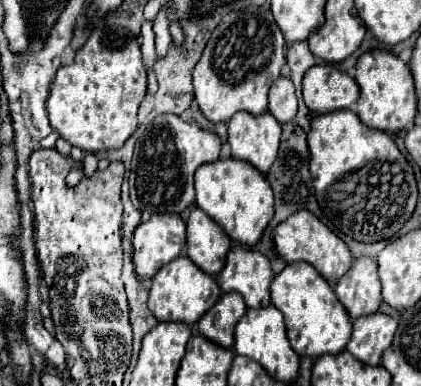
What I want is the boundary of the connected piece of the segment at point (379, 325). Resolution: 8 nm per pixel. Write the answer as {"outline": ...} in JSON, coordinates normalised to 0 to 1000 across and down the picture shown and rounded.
{"outline":[[[914,811],[867,816],[838,832],[838,868],[824,909],[872,946],[900,946],[910,909],[929,894],[943,832]]]}

